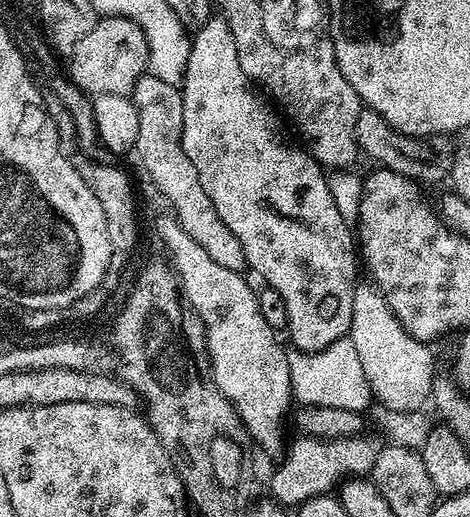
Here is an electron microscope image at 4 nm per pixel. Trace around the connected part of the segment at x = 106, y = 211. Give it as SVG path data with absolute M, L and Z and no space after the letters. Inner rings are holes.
M51 91L46 92L44 98L45 110L53 116L53 122L57 128L61 150L75 167L75 171L79 171L83 183L87 183L87 187L91 187L91 191L95 191L95 199L99 199L99 207L103 207L103 215L107 219L107 235L111 239L111 251L113 252L109 260L108 276L110 278L117 277L125 265L125 260L132 255L133 248L137 245L137 205L133 202L133 185L129 182L128 175L120 169L120 164L95 163L80 152L75 131L75 119L71 119L71 111L67 111L67 107L63 107L59 95L55 95Z

